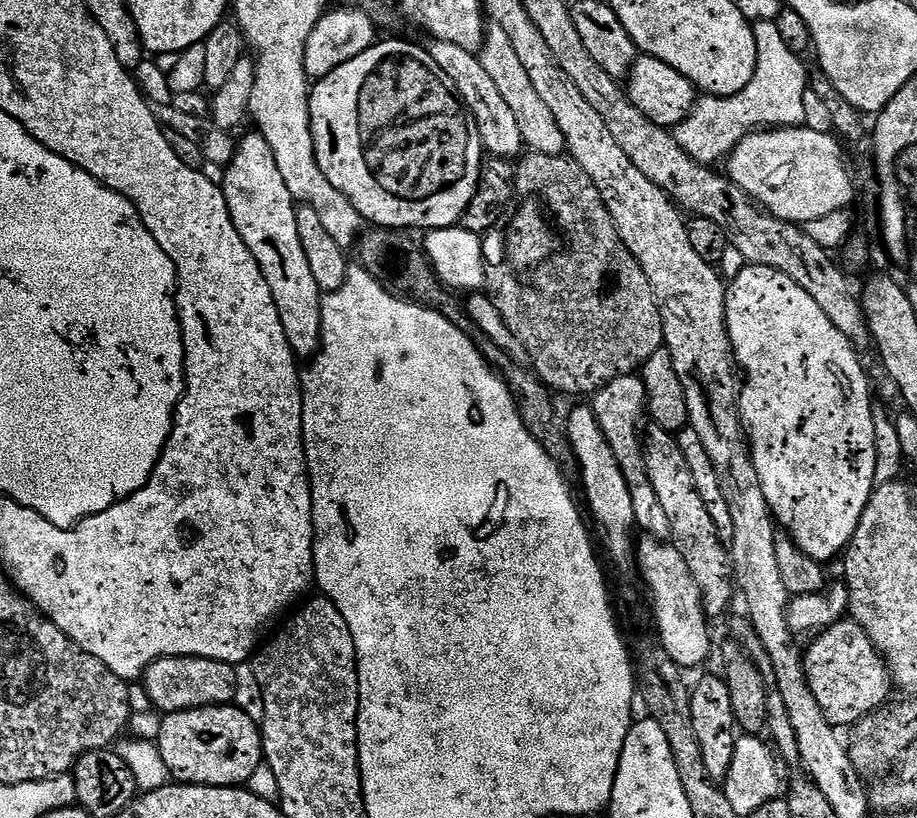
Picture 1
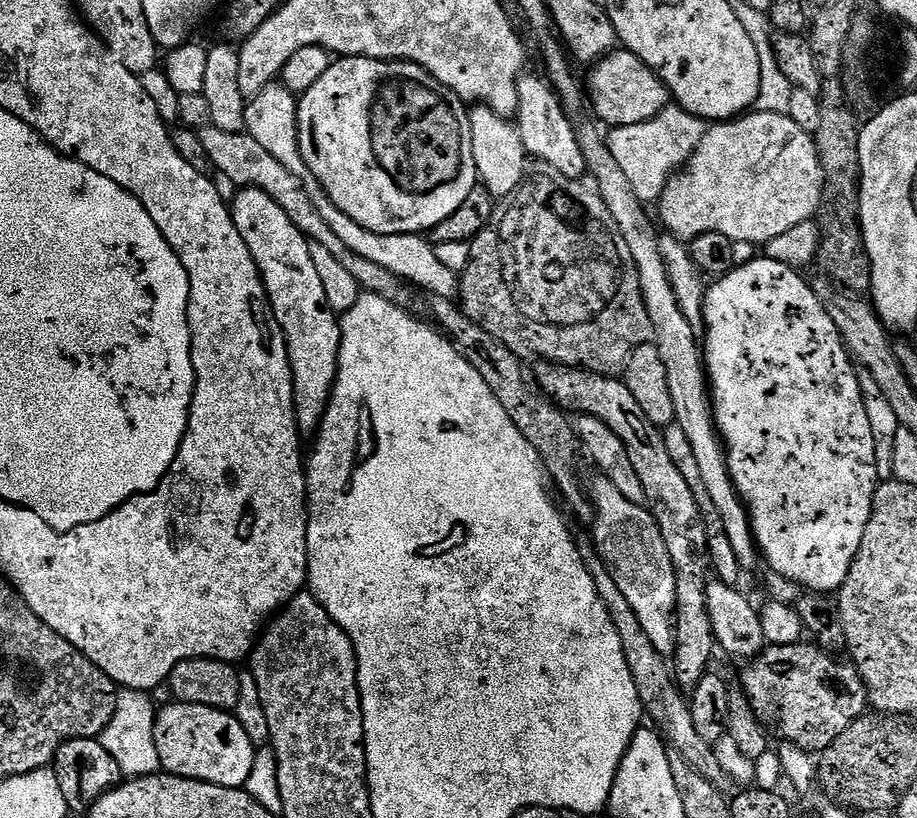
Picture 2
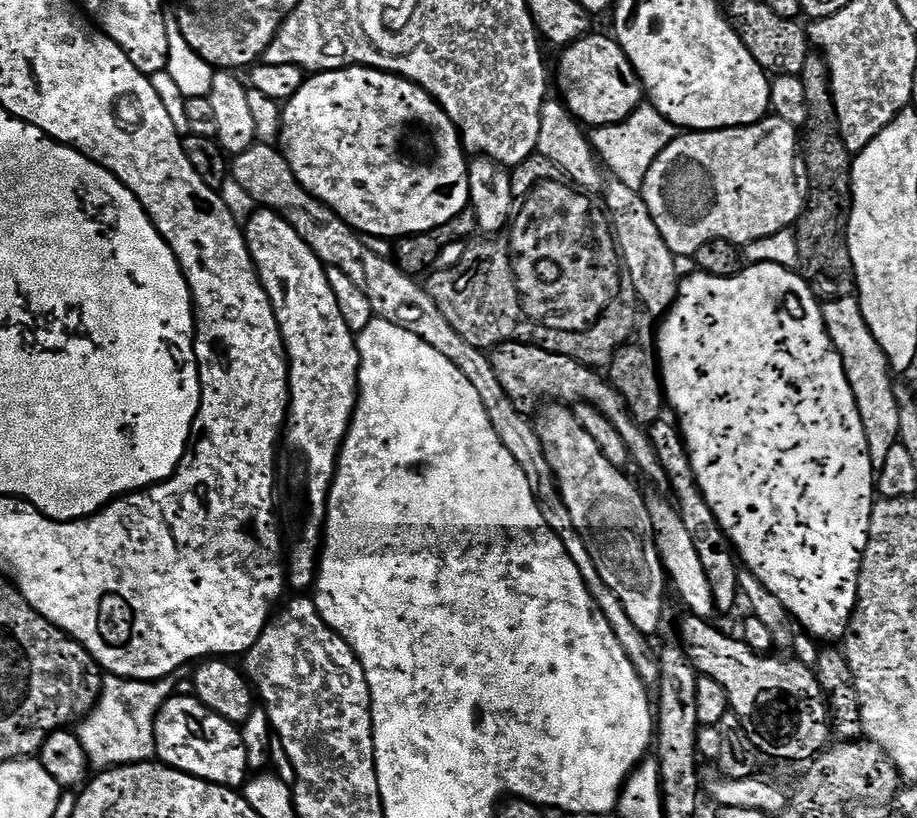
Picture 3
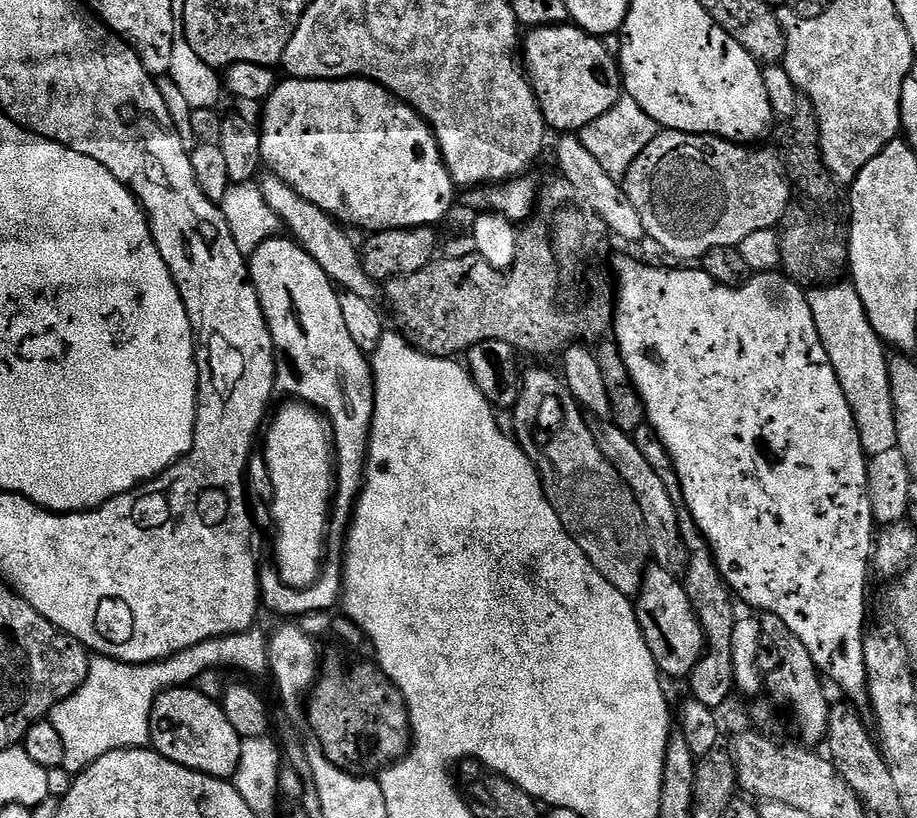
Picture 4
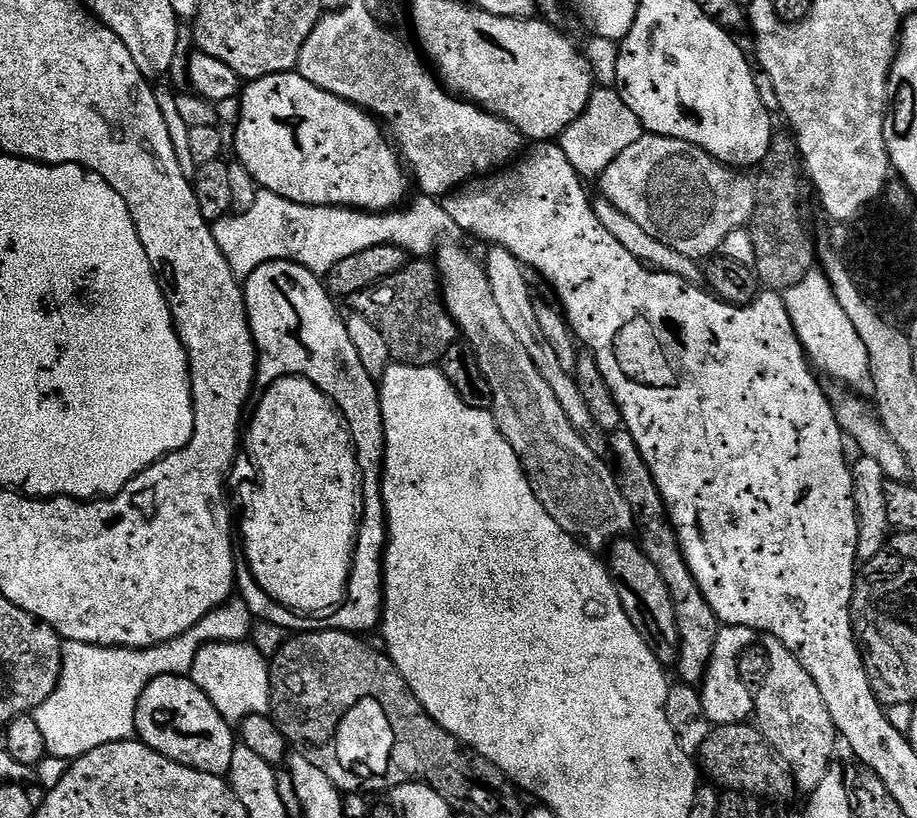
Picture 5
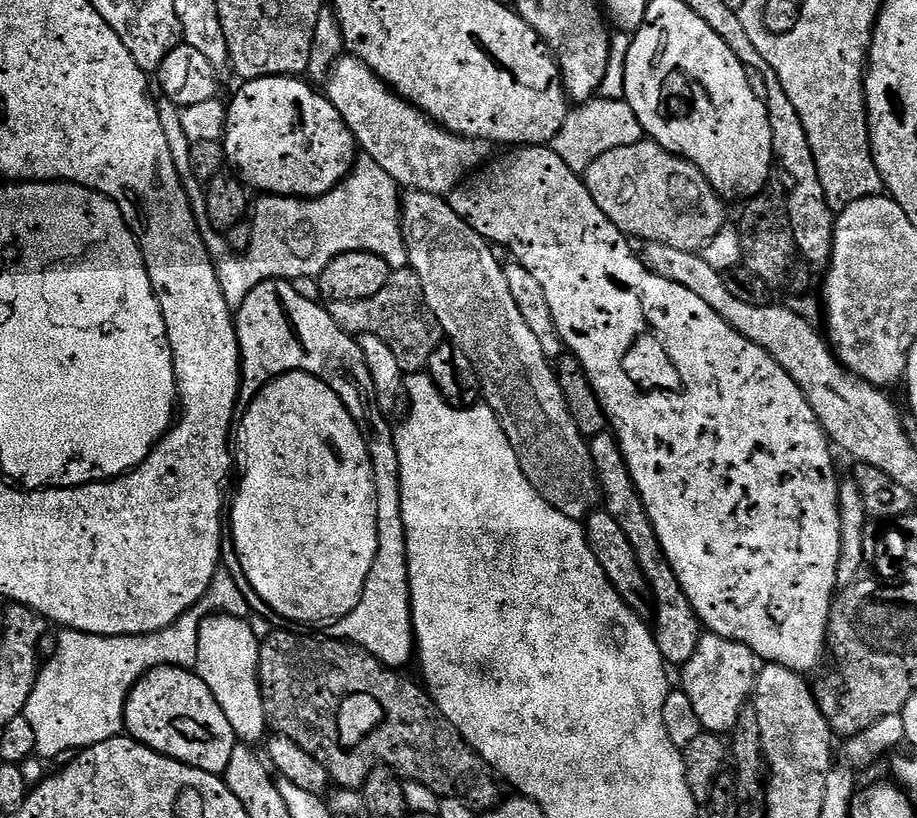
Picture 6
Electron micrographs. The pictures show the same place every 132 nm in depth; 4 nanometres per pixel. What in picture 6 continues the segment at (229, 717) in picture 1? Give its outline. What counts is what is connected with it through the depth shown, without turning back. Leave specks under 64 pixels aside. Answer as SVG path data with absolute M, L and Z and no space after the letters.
M152 668L147 672L128 693L128 700L124 703L124 727L127 735L147 748L215 776L220 776L226 766L230 766L230 754L238 747L229 719L215 701L209 686L195 671L187 668Z

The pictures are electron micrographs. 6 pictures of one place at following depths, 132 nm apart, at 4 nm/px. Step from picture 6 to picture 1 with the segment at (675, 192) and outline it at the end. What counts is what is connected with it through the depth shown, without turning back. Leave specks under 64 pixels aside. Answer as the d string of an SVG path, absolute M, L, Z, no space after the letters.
M805 126L757 130L742 138L731 156L727 157L726 175L774 218L803 226L826 214L847 209L848 203L855 198L856 188L852 185L852 176L848 173L843 150L845 151L841 141L832 132L818 133Z

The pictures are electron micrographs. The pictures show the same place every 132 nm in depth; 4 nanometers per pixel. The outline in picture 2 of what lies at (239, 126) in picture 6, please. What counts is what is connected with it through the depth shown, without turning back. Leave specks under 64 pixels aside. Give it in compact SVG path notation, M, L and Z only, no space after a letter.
M346 56L329 63L326 74L322 74L322 78L318 78L318 82L314 82L314 86L310 86L310 90L306 90L299 97L296 121L300 131L300 153L311 179L316 179L332 204L338 206L342 214L354 218L358 226L377 232L380 236L407 232L424 234L438 226L438 222L450 218L454 210L458 210L458 206L462 206L466 198L470 198L470 190L478 187L468 114L469 109L465 101L446 86L442 86L442 82L438 82L438 78L431 76L420 64L409 64L407 60L375 60L365 56Z

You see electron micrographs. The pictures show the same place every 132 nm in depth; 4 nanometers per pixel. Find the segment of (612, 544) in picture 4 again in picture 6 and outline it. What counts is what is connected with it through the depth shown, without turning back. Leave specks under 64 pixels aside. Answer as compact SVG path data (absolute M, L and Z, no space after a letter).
M409 191L400 205L400 225L404 227L408 267L418 274L426 302L436 315L443 335L460 348L466 358L470 358L480 379L483 403L494 410L506 438L510 438L510 446L514 446L514 454L518 454L522 474L526 474L534 490L538 490L538 494L566 518L583 521L591 516L597 511L602 497L588 440L580 433L568 409L564 388L552 373L553 365L548 356L542 354L538 338L534 338L530 326L526 326L526 318L522 318L518 311L518 302L514 302L514 294L510 294L510 286L506 286L505 265L500 264L499 258L492 253L493 245L465 220L458 218L444 196Z

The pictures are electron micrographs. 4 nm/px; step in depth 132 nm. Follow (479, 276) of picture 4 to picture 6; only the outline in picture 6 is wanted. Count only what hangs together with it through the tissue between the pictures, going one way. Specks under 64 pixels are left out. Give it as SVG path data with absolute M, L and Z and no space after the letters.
M409 267L395 269L386 286L382 286L374 298L354 302L329 300L326 307L330 318L334 318L337 326L349 336L359 338L374 334L374 338L382 338L382 342L394 350L394 358L398 358L398 366L406 374L423 373L430 362L430 354L434 354L442 342L442 329L426 302L422 282Z

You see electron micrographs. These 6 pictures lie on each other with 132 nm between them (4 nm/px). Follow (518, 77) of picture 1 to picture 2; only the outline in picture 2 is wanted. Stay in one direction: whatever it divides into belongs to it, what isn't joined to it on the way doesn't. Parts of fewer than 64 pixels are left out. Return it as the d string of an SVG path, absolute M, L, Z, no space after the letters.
M524 74L518 80L518 127L520 129L520 137L524 143L524 148L528 151L529 157L535 158L541 164L549 164L554 166L554 170L558 170L558 174L566 174L566 178L578 178L587 173L586 158L582 154L582 146L576 137L576 130L573 121L569 118L564 108L560 105L560 100L556 93L543 79L535 80L534 77Z

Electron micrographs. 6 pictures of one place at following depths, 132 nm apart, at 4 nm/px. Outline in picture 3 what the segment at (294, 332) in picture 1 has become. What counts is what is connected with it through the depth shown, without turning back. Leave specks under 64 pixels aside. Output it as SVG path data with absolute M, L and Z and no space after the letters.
M260 208L252 213L251 218L243 225L242 231L244 240L248 243L256 273L259 274L262 286L270 298L280 328L284 324L340 324L340 332L348 328L346 321L342 319L341 312L338 311L338 301L334 298L334 290L330 290L328 268L316 257L314 250L310 250L310 246L302 242L298 230L294 230L290 222L283 220L279 212L274 212L270 208Z

